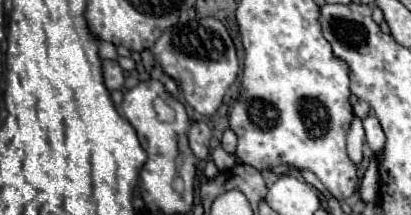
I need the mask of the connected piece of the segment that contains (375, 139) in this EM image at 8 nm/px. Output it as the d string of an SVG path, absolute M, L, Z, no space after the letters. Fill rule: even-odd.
M368 116L364 120L364 130L366 130L368 148L372 150L374 156L378 156L382 152L382 148L384 148L384 142L386 142L386 136L384 136L384 130L382 130L378 118L376 116Z

